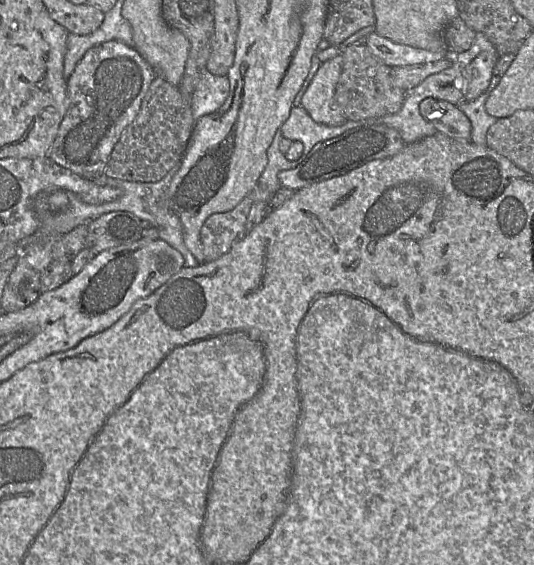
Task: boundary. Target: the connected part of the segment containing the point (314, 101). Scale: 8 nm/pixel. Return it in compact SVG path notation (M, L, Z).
M341 53L323 62L301 99L301 106L316 123L339 126L347 121L335 100L335 90L343 67Z

